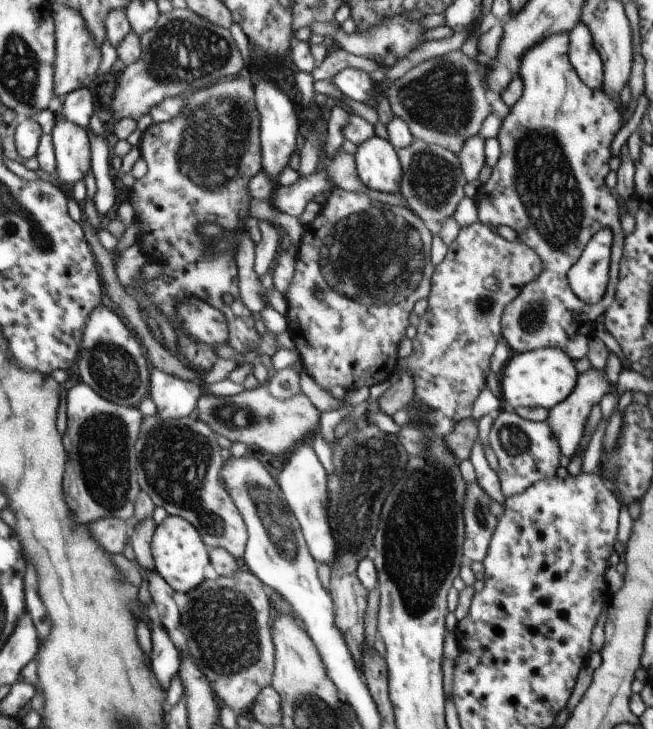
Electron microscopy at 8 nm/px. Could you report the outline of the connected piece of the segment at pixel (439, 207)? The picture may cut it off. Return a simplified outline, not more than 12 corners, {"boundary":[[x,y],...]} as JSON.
{"boundary":[[416,138],[396,148],[400,193],[430,226],[473,189],[458,156]]}

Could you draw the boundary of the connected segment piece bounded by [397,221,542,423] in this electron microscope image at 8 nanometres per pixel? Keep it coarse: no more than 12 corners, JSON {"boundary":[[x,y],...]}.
{"boundary":[[480,221],[435,265],[415,398],[472,416],[540,257]]}

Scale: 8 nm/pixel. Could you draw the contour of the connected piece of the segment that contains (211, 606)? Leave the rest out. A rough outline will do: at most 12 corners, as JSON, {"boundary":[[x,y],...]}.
{"boundary":[[242,566],[187,592],[188,654],[237,713],[271,685],[274,608]]}

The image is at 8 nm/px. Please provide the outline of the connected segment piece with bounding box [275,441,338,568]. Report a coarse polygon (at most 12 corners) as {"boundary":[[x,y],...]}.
{"boundary":[[309,441],[275,480],[310,554],[332,568],[328,475]]}

